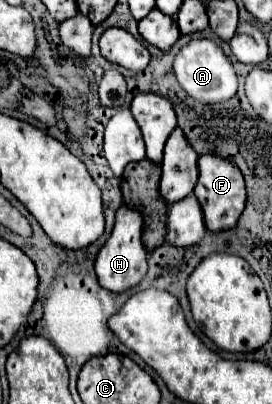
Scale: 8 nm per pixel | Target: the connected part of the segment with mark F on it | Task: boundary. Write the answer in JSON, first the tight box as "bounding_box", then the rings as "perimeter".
{"bounding_box":[195,155,245,233],"perimeter":[[[201,155],[195,197],[199,199],[199,205],[201,205],[203,217],[205,217],[205,225],[211,233],[233,229],[245,209],[245,181],[243,181],[241,171],[233,163],[221,159],[221,157]]]}

